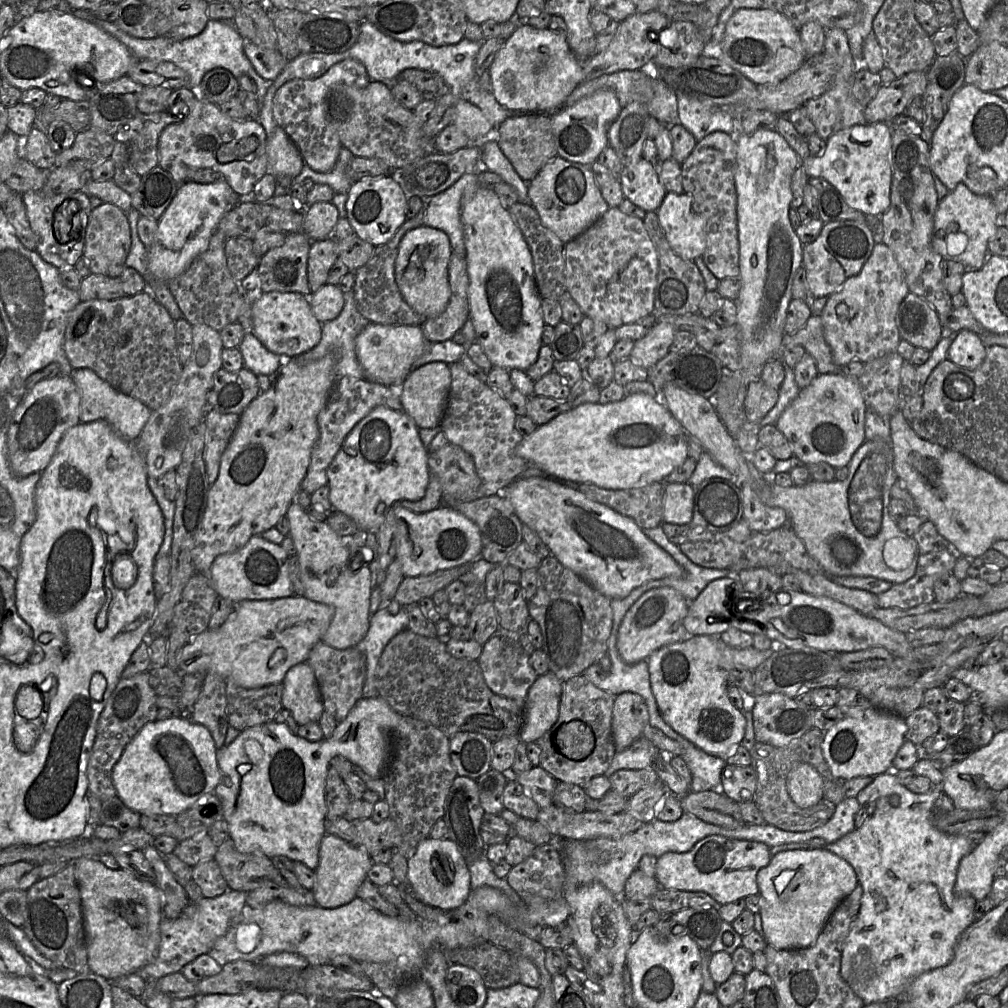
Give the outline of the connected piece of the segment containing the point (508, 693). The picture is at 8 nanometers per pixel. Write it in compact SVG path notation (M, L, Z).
M494 634L484 645L478 665L488 688L495 694L525 703L530 687L538 675L530 663L530 656L516 640Z

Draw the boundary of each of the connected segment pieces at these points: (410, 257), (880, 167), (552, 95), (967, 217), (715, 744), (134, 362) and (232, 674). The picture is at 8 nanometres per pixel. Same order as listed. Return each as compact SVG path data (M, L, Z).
M421 225L403 236L395 261L395 280L405 302L426 319L442 314L451 296L449 285L449 262L452 255L451 242L441 229Z
M886 122L854 125L843 128L826 140L826 150L822 155L810 155L801 160L808 177L820 177L838 189L846 203L866 216L881 216L890 205L891 168L891 127Z
M524 24L498 50L491 66L491 92L511 112L552 115L565 106L566 99L582 82L583 66L572 53L567 36Z
M960 182L939 201L931 246L943 259L960 262L967 270L980 269L989 256L988 241L995 235L1001 219L991 196L974 194Z
M707 635L689 637L654 651L647 659L650 685L663 719L699 749L726 758L741 743L746 729L744 712L731 703L727 693L728 672L734 668L754 671L771 653L772 649L757 650L752 646L746 649L731 648L719 636Z
M143 291L115 300L80 301L69 315L64 334L64 351L73 369L89 368L117 390L140 400L151 411L159 409L170 398L182 373L176 346L176 321L167 309Z
M290 596L279 599L243 600L234 604L234 610L217 629L206 629L189 640L178 655L178 666L182 674L205 675L215 673L225 681L246 688L261 688L282 683L288 670L298 663L306 662L309 652L321 641L334 616L332 606L312 601L305 596Z

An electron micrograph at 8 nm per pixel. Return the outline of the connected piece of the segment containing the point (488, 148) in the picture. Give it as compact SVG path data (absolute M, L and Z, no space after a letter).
M488 140L481 147L481 168L486 168L510 184L518 194L518 202L530 203L528 196L528 182L523 180L516 172L511 162L500 149L498 142Z

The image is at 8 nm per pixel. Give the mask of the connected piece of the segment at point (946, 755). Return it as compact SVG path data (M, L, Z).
M968 728L949 737L946 747L936 753L927 753L919 747L919 758L930 761L939 770L959 764L979 749Z

